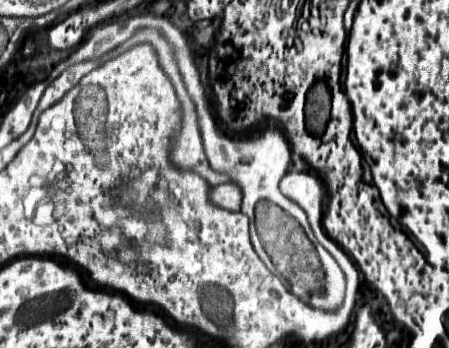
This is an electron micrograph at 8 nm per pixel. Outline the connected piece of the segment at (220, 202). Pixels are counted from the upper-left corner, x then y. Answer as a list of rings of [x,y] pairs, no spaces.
[[[223,183],[223,185],[211,187],[209,195],[211,195],[211,203],[215,203],[217,207],[223,207],[227,211],[239,211],[239,205],[241,205],[241,189],[237,185]]]

